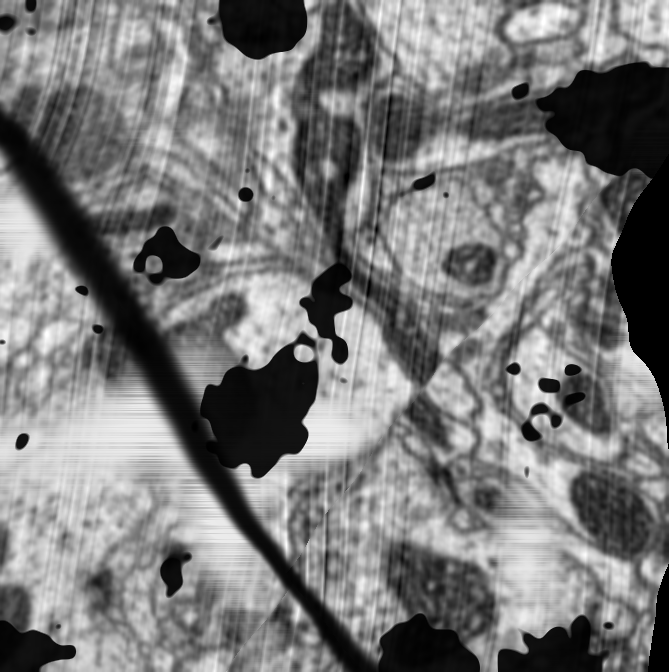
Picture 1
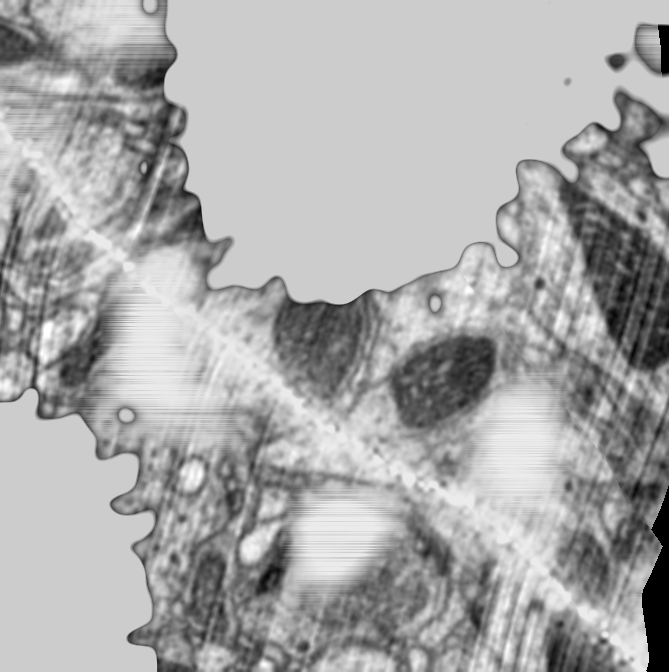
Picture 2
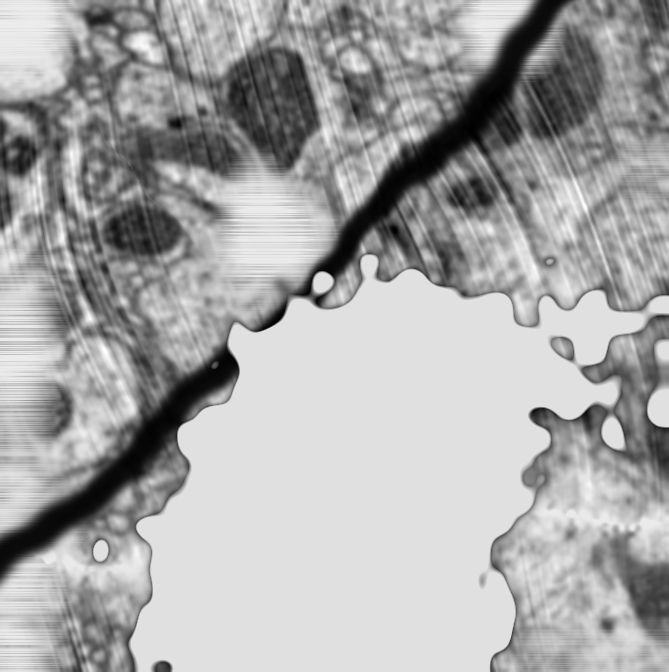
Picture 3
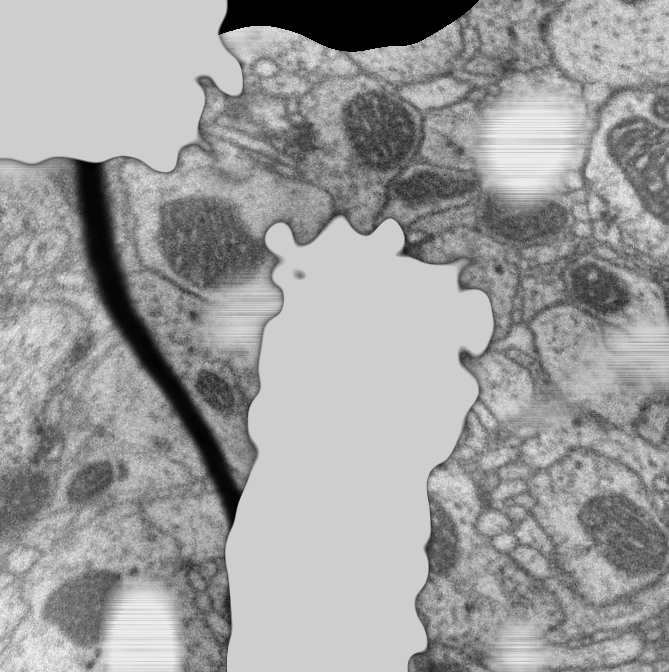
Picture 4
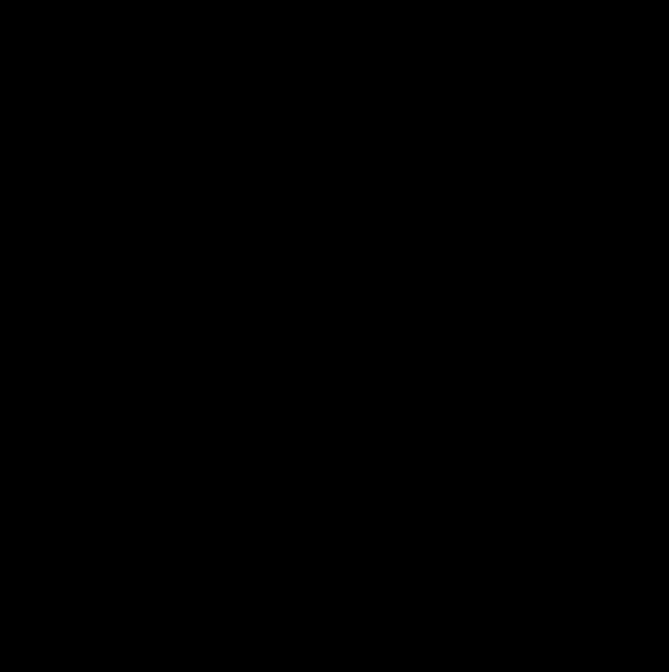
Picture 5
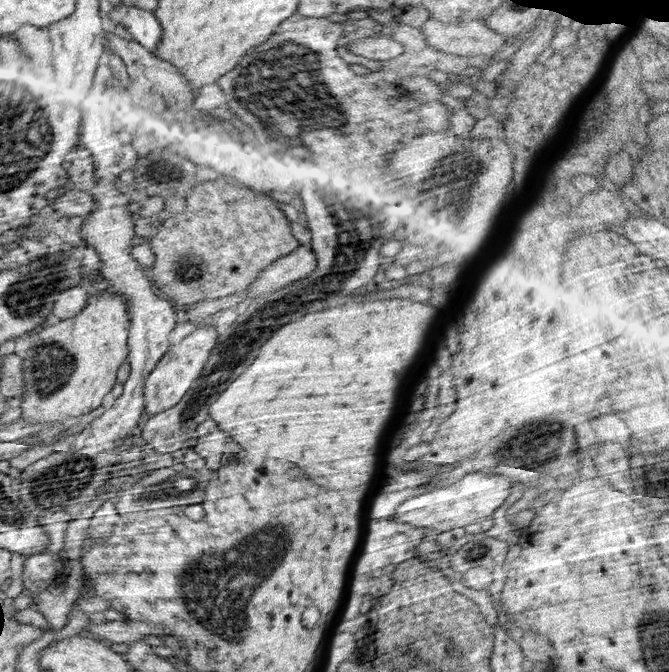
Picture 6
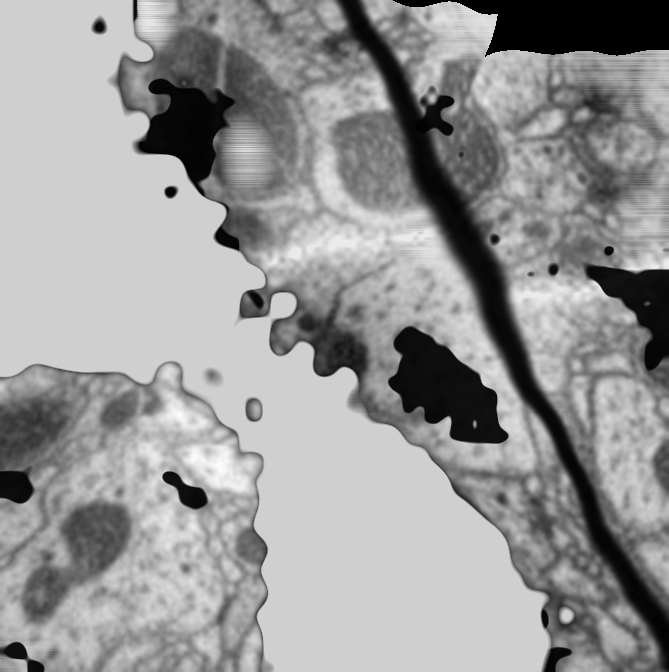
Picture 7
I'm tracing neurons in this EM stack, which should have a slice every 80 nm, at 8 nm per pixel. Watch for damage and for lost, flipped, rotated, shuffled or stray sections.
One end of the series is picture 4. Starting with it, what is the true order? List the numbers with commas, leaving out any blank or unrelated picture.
4, 7, 3, 6, 1, 2

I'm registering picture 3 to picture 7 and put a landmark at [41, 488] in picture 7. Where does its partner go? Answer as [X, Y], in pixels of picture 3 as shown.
[656, 502]

